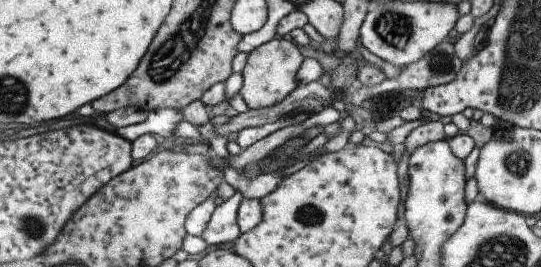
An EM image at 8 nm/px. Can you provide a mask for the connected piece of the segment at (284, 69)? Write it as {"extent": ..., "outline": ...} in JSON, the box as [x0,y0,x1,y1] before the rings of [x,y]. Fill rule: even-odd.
{"extent":[239,38,303,109],"outline":[[[273,38],[268,42],[254,47],[247,53],[246,64],[241,70],[242,86],[239,94],[249,109],[268,108],[284,100],[296,88],[296,72],[303,61],[302,54],[296,45],[284,38]]]}

